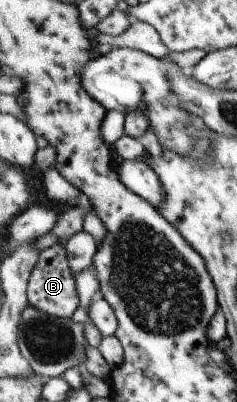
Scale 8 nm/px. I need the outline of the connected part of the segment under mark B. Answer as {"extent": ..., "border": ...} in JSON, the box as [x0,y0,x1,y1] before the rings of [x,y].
{"extent":[29,243,81,318],"border":[[[56,243],[41,251],[29,281],[29,304],[56,317],[69,318],[81,305],[76,274],[72,271],[69,254],[63,244]]]}

